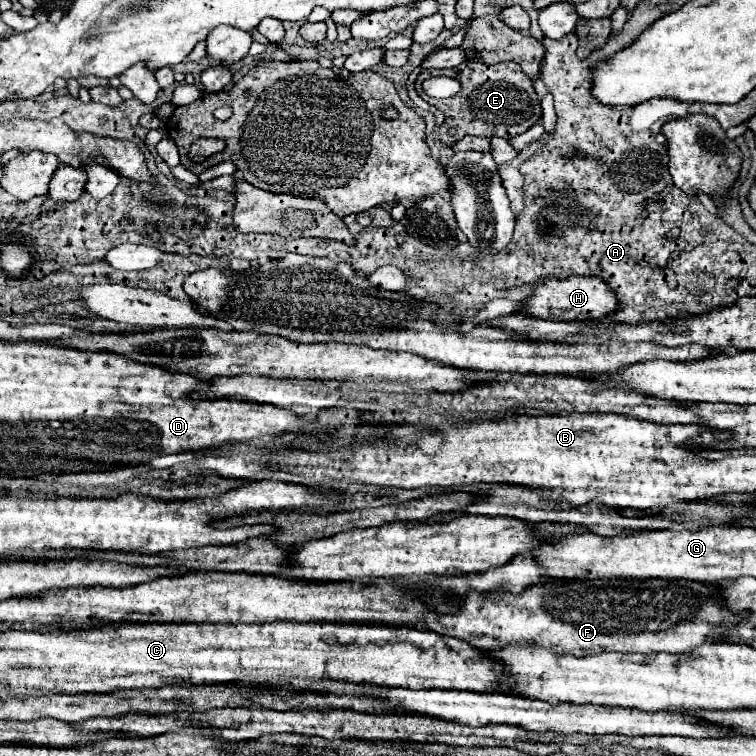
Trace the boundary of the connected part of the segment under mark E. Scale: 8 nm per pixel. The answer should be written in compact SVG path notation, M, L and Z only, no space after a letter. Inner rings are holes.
M463 62L461 66L451 70L423 70L415 81L415 89L424 100L437 106L445 114L445 122L437 132L439 140L445 146L453 146L467 134L483 138L501 136L509 140L529 130L541 118L541 104L533 90L533 84L515 62L499 62L493 66L487 66L483 62ZM431 76L451 76L459 80L461 90L447 100L435 100L427 96L422 89L422 83ZM451 128L457 130L455 136L449 136Z

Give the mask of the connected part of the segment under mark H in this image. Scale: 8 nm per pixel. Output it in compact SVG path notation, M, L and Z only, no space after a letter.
M571 276L567 280L557 280L557 278L547 278L535 286L533 296L521 306L521 312L533 316L533 318L543 318L543 320L593 320L601 316L615 314L619 310L617 306L617 296L611 292L611 288L595 278L595 276Z

